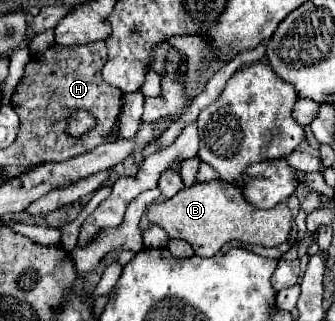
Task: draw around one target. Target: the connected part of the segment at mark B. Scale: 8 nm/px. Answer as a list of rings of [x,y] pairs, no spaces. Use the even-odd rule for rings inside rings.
[[[223,180],[197,182],[191,188],[179,190],[169,200],[153,202],[147,208],[147,216],[151,224],[157,224],[167,230],[169,238],[187,240],[197,256],[215,256],[221,246],[229,240],[241,240],[245,244],[261,244],[261,246],[279,246],[289,238],[293,216],[285,202],[273,206],[271,210],[261,210],[249,204],[241,196],[241,188],[227,184]]]

